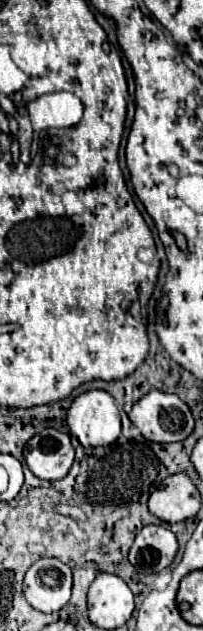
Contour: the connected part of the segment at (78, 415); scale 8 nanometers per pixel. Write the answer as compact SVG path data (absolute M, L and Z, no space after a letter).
M92 389L78 395L66 417L70 435L84 447L110 445L120 437L120 413L110 393Z

